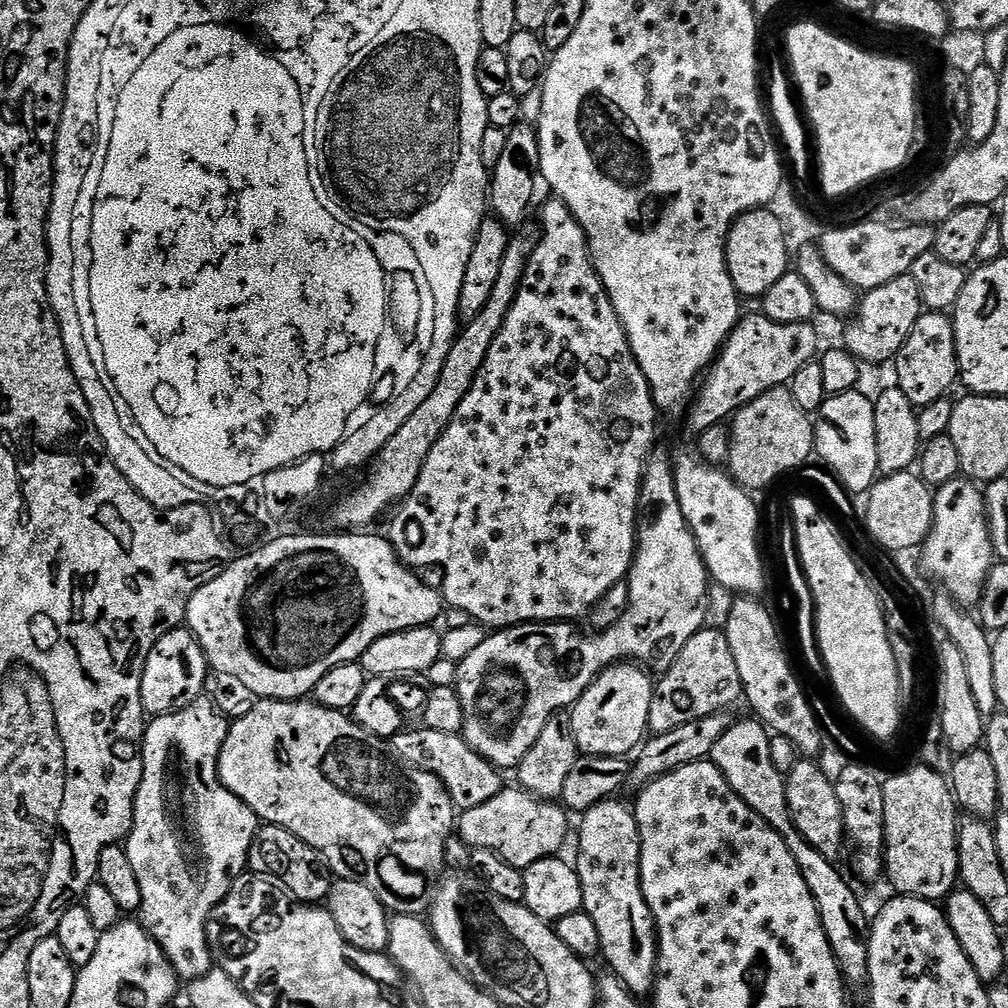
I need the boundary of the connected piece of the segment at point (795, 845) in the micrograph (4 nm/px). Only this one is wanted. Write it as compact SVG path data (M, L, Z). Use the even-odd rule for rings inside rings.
M737 719L720 735L718 742L714 742L710 759L718 766L734 794L738 794L738 798L742 798L742 802L746 802L746 806L758 814L758 818L767 822L784 839L794 862L798 862L802 878L806 878L806 886L810 886L810 894L818 906L818 918L822 918L822 930L826 930L826 938L836 955L840 975L849 985L863 985L868 978L869 917L864 917L864 908L855 890L848 885L849 877L844 877L833 861L814 850L814 846L810 846L810 842L806 842L806 838L802 838L796 829L788 805L785 773L780 772L778 766L774 766L774 758L770 758L771 741L769 729L759 720Z

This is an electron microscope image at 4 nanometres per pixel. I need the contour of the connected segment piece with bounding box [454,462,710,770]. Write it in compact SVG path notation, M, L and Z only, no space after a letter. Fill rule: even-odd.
M650 462L644 468L640 483L640 506L636 521L636 557L632 569L626 577L628 586L628 605L624 613L608 628L597 631L596 636L583 636L572 626L560 622L541 622L538 624L516 624L512 628L501 628L485 635L480 646L475 647L469 656L457 663L454 687L462 702L464 741L501 770L515 769L538 742L542 726L557 714L571 709L572 705L587 688L613 664L635 662L645 669L657 668L663 674L676 661L678 654L694 634L705 627L706 607L704 599L708 596L710 577L702 554L682 508L678 506L676 493L676 473L673 465Z

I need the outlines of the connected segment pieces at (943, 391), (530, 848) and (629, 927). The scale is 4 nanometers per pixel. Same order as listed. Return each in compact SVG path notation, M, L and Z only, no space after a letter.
M921 311L918 322L914 322L914 330L910 330L910 338L902 346L902 350L894 361L896 367L895 387L910 398L917 409L930 406L938 398L948 396L952 387L957 387L960 367L956 353L956 339L951 315L943 312Z
M505 786L490 802L465 808L458 816L458 835L469 848L494 850L498 858L518 869L529 868L534 862L555 857L568 836L568 816L559 803L541 800L519 786Z
M609 798L598 802L579 817L580 841L576 844L574 867L578 882L582 882L582 910L594 921L603 959L608 959L612 967L611 975L617 976L633 996L640 998L643 992L651 993L656 987L656 920L640 889L640 828L636 825L636 814L629 805L627 808L618 801Z

